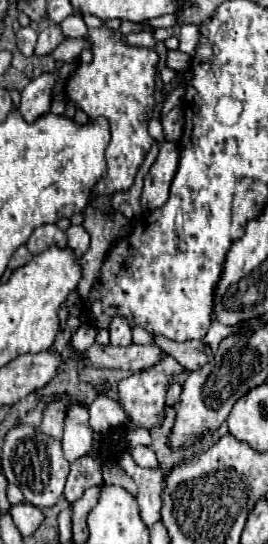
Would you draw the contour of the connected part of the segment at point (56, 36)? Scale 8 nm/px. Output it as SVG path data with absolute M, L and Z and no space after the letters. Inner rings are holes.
M57 24L41 30L37 46L35 46L35 56L49 56L61 42L63 42L63 34Z

